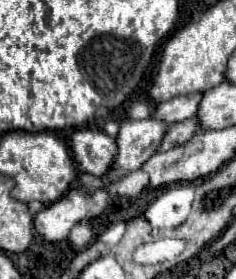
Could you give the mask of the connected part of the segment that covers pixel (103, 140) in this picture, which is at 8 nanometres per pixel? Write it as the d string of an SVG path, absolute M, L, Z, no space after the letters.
M80 128L70 136L70 150L82 172L104 176L116 154L116 142L102 130Z

